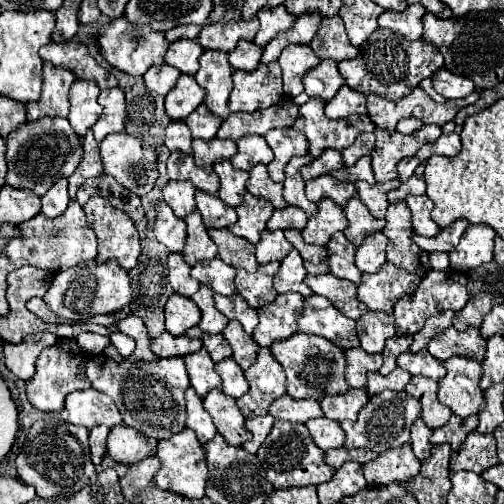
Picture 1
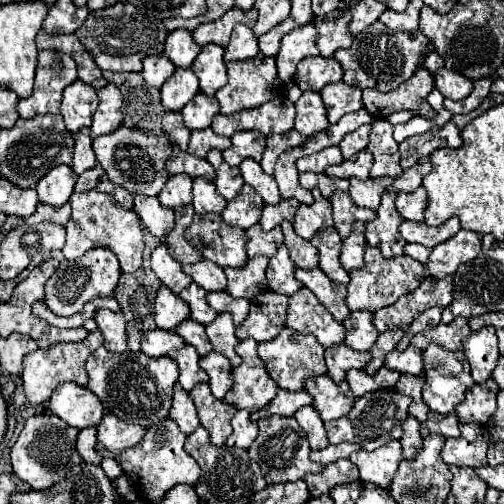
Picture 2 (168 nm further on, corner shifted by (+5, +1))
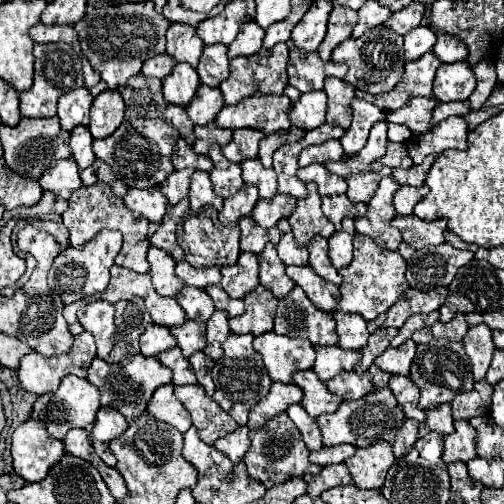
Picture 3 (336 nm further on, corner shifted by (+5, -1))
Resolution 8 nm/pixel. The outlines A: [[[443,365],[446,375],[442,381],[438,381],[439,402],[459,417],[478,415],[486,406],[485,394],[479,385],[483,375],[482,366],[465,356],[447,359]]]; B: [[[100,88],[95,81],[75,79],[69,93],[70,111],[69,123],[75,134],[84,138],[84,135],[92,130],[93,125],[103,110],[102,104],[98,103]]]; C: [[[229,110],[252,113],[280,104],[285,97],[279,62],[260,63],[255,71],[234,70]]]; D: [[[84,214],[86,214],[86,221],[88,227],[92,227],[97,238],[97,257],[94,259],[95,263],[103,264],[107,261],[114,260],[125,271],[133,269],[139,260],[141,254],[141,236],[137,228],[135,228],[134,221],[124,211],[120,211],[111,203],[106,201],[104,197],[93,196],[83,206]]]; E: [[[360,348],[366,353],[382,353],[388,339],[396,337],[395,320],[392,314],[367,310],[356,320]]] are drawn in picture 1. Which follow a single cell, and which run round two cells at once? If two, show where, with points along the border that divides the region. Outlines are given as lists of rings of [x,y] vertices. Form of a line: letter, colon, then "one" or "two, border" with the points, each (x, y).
A: one
B: one
C: one
D: one
E: one

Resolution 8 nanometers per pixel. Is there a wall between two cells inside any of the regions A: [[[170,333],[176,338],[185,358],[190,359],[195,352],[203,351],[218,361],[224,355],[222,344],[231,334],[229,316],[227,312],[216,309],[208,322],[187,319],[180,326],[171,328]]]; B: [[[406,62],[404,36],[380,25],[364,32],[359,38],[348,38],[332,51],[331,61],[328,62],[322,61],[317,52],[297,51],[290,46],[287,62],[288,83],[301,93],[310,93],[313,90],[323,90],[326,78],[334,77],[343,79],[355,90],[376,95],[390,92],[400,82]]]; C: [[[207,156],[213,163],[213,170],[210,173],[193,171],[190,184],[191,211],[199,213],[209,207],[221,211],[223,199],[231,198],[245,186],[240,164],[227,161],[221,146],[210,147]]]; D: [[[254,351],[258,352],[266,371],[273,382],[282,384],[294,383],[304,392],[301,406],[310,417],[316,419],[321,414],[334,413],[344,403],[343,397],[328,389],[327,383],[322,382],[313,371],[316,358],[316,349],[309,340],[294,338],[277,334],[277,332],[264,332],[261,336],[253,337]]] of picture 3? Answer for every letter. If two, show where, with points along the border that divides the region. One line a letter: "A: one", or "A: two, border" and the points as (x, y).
A: two, border (206, 323), (205, 337), (203, 351)
B: two, border (331, 61), (341, 62), (345, 65), (347, 69), (343, 79)
C: two, border (209, 173), (208, 176), (213, 190), (223, 198)
D: two, border (312, 369), (298, 371), (292, 377), (293, 382)

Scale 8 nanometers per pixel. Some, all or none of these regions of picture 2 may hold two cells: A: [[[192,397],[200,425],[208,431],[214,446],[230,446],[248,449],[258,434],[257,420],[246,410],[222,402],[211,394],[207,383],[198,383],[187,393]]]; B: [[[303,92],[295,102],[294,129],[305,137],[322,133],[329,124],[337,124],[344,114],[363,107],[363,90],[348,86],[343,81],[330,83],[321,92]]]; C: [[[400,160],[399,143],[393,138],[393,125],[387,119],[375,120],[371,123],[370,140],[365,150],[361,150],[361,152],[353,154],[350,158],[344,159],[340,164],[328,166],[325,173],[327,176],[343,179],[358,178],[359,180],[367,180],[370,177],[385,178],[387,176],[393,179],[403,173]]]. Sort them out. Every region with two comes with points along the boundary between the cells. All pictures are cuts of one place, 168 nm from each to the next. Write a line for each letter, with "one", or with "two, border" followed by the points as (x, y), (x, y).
A: two, border (237, 410), (230, 420), (231, 432), (225, 439), (225, 444)
B: two, border (320, 92), (327, 120), (330, 123)
C: two, border (365, 149), (373, 157), (369, 170), (371, 176)

